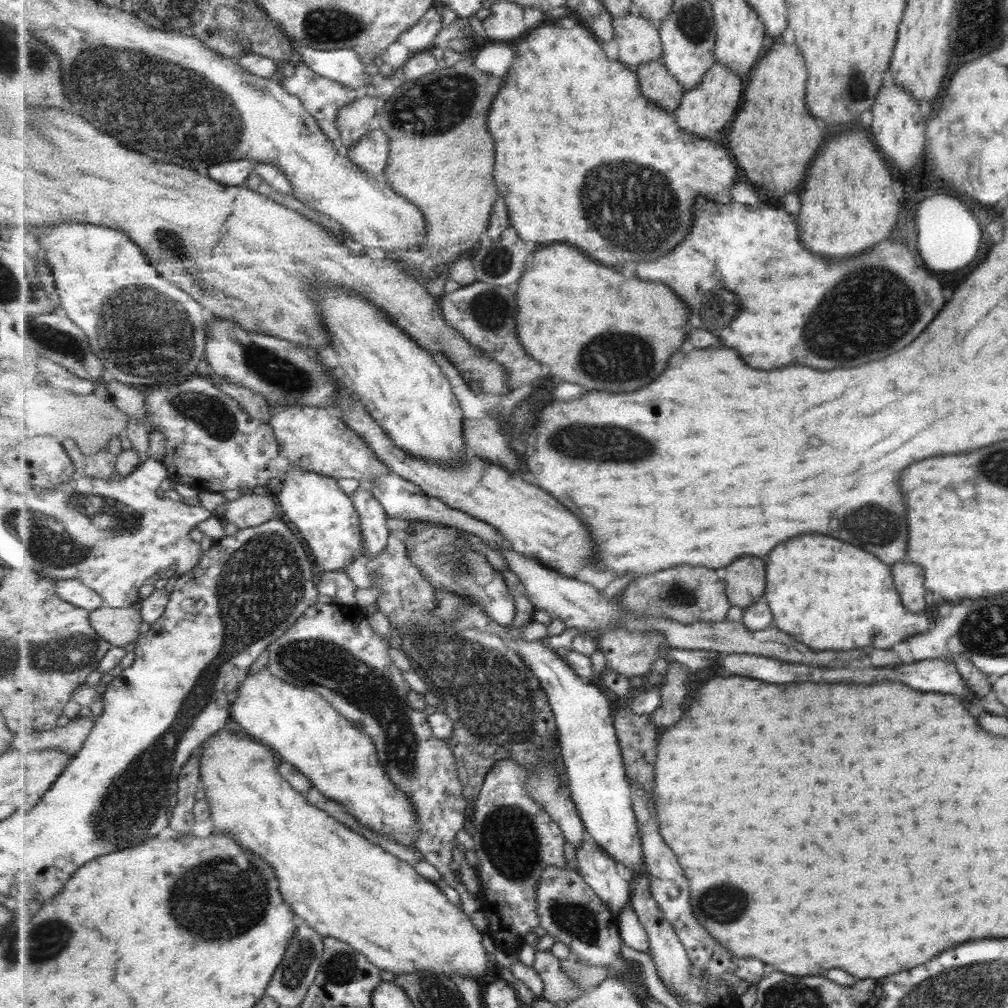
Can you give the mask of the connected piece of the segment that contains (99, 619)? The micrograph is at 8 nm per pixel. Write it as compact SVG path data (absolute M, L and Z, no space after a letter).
M103 605L90 611L92 627L114 647L125 648L130 642L137 643L139 628L144 618L138 606L111 608Z

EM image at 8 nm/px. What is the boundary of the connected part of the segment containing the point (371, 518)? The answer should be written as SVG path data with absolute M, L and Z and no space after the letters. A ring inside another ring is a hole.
M360 484L351 495L356 509L360 513L361 528L364 531L364 554L372 557L381 554L391 536L384 506L370 493L369 486Z

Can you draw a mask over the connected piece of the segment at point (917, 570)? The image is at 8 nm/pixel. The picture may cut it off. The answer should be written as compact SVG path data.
M903 560L893 563L889 569L893 586L896 588L903 608L909 612L920 614L925 608L923 594L926 592L922 585L922 568Z

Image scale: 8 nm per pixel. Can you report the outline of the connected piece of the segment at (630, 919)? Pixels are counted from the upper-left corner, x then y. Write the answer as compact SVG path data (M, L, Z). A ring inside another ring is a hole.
M631 904L617 917L620 935L624 943L651 956L652 948L645 925L640 921Z

